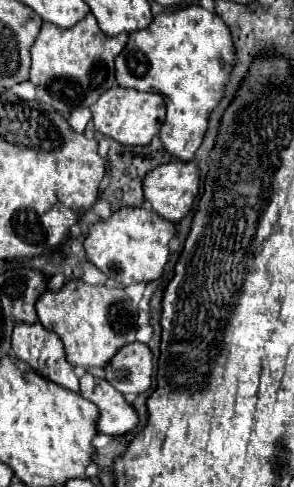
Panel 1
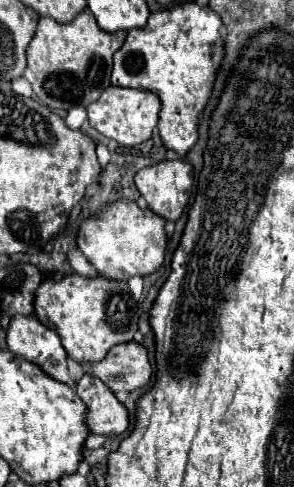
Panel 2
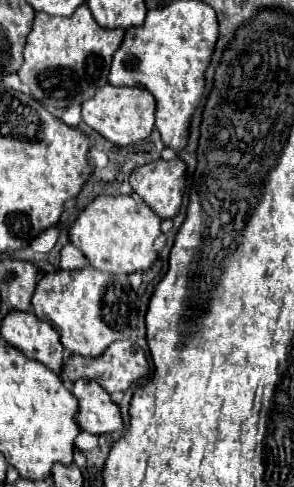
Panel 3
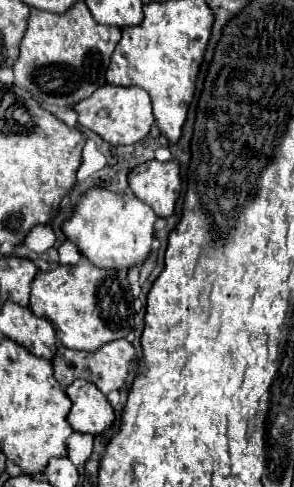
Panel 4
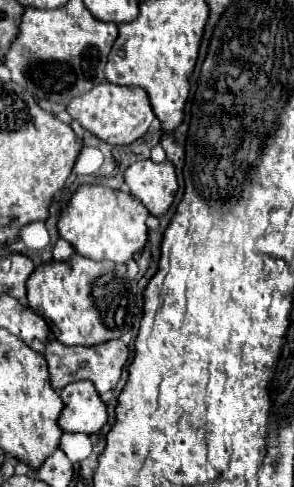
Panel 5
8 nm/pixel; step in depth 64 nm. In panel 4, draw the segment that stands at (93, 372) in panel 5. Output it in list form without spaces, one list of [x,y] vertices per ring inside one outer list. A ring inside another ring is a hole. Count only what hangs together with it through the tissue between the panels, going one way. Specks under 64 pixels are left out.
[[[114,340],[108,342],[104,346],[100,346],[96,352],[80,352],[80,350],[68,350],[64,346],[58,346],[54,358],[52,358],[52,366],[54,366],[54,378],[58,380],[58,384],[62,388],[66,388],[68,384],[72,384],[78,378],[90,380],[92,384],[96,384],[96,388],[102,394],[108,394],[112,390],[118,390],[124,386],[126,376],[130,372],[130,364],[136,358],[136,350],[130,342],[126,340]]]

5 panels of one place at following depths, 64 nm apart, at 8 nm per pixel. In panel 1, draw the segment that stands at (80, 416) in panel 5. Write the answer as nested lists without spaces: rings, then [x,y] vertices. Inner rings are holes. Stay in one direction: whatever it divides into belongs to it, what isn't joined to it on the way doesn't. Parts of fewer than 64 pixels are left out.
[[[86,372],[80,378],[80,396],[96,404],[96,430],[102,434],[120,436],[138,424],[138,416],[124,396],[116,392],[116,388],[112,388],[104,378],[94,376],[92,372]]]

